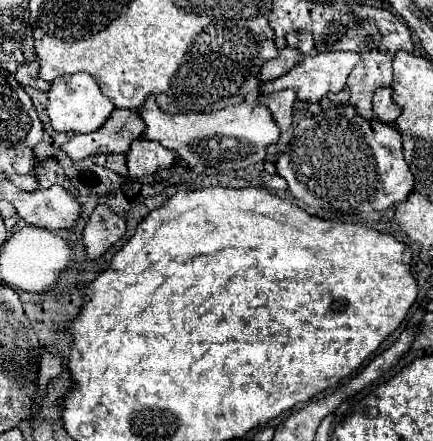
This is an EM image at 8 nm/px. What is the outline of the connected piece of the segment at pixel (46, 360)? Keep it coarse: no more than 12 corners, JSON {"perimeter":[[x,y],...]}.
{"perimeter":[[43,356],[39,372],[41,392],[61,374],[59,356]]}

